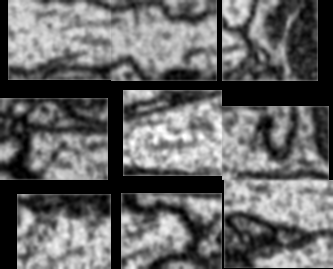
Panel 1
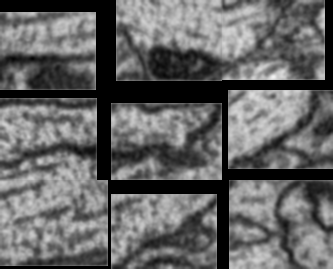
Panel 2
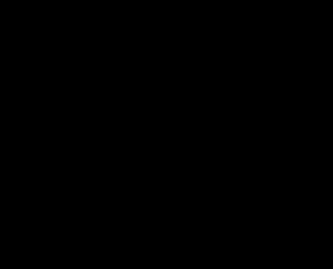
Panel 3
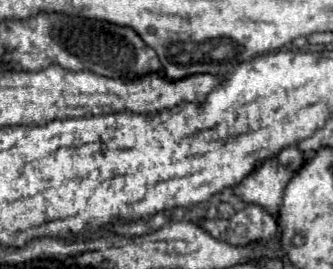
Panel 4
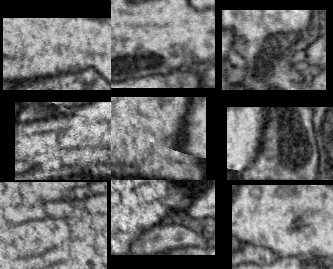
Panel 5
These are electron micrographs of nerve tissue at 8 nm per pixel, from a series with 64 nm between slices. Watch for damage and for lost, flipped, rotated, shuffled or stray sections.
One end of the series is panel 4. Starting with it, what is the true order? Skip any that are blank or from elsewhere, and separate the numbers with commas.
4, 2, 5, 1

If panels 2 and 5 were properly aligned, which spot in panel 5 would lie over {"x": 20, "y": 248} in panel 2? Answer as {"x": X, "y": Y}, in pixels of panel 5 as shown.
{"x": 27, "y": 266}

